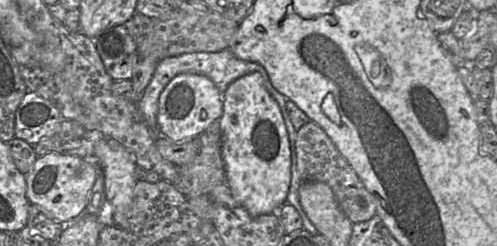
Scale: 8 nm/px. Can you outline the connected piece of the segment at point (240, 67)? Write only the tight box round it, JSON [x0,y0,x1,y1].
[138,48,297,152]

